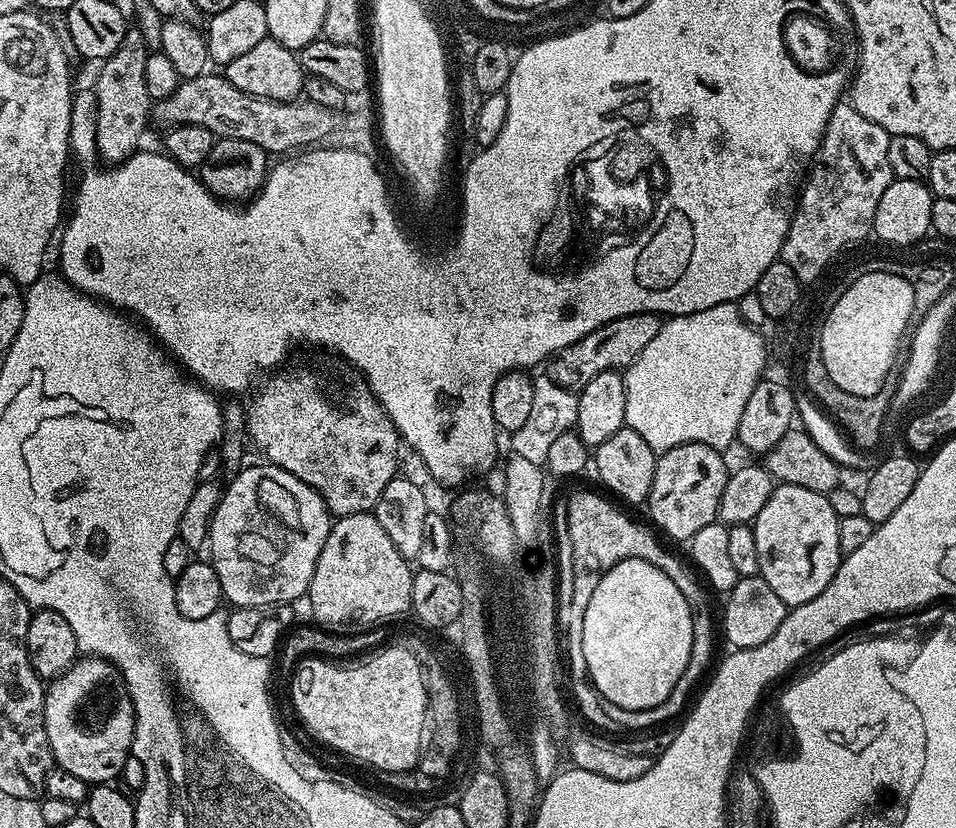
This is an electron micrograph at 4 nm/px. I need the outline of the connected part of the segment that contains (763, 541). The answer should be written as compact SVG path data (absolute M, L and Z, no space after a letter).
M777 483L770 494L770 502L762 506L762 514L751 525L754 534L754 542L758 542L758 562L760 563L759 575L782 598L785 606L795 606L805 604L826 586L834 578L842 559L842 553L838 546L838 526L840 517L836 515L831 499L823 492L806 490L806 486L794 486L793 484Z

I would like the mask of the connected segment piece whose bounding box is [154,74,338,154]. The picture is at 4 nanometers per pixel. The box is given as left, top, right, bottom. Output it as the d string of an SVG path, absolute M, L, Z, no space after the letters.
M205 74L202 76L195 76L189 80L181 80L180 85L174 90L174 94L170 94L165 98L165 100L159 101L154 108L154 116L164 123L164 126L175 126L177 124L193 124L194 126L206 126L206 130L210 130L212 135L217 138L242 138L243 140L249 140L254 142L254 146L262 146L262 150L269 154L275 154L275 152L288 152L284 154L292 154L297 150L307 150L313 146L319 145L328 135L335 133L338 128L338 116L333 109L326 107L324 104L319 104L318 102L310 102L307 98L297 98L294 100L267 100L266 98L258 98L257 96L251 96L246 94L242 90L238 90L238 86L234 86L230 81L225 78L222 74Z

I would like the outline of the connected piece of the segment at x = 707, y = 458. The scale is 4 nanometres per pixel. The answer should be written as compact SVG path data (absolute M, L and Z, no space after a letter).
M705 444L674 446L670 450L657 455L654 482L650 486L646 509L648 508L649 514L652 515L653 522L651 521L651 523L661 533L664 531L672 540L687 542L691 536L698 534L698 530L702 530L702 526L717 523L720 515L720 503L722 502L722 490L726 490L726 482L730 471L729 465L724 465L724 460L720 456L723 455L717 449Z

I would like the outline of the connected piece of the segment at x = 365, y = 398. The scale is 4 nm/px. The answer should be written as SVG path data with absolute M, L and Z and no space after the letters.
M335 362L336 364L324 364L317 372L311 372L310 369L304 368L301 372L284 372L277 371L275 374L269 375L264 385L259 385L260 393L252 400L252 405L247 405L247 433L251 447L260 448L260 452L265 461L274 466L278 466L282 470L286 470L290 474L294 474L294 478L298 478L302 482L306 482L306 486L310 486L321 496L326 502L329 512L333 517L349 516L350 514L358 514L359 512L372 512L375 509L378 498L382 498L382 490L386 490L386 486L391 480L397 479L398 465L400 463L400 451L402 449L402 441L400 433L397 432L394 422L386 414L386 410L378 402L378 398L372 392L372 387L368 385L368 381L364 379L363 374L356 371L351 364L347 362Z

